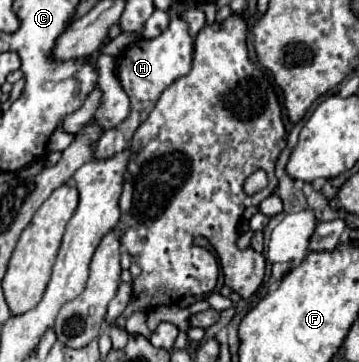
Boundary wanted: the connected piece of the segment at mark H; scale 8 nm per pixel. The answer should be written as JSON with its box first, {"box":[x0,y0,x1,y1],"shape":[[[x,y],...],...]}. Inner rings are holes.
{"box":[95,18,195,158],"shape":[[[171,18],[169,26],[157,38],[153,38],[153,40],[141,38],[137,42],[137,48],[133,48],[133,44],[127,46],[127,50],[119,56],[117,78],[131,100],[131,114],[117,128],[103,132],[103,136],[95,142],[95,158],[109,158],[129,146],[135,130],[141,126],[141,122],[147,120],[147,116],[155,108],[161,92],[173,80],[177,80],[179,76],[185,76],[191,70],[193,52],[195,52],[195,40],[189,34],[189,24],[185,18]]]}

